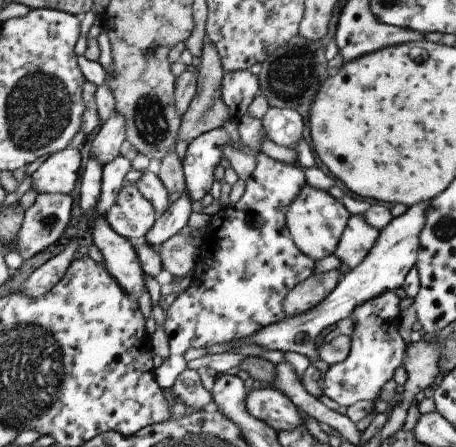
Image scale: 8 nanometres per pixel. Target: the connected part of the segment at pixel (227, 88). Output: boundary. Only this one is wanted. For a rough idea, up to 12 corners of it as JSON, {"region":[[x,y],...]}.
{"region":[[249,71],[224,72],[220,98],[230,120],[240,120],[258,93]]}

